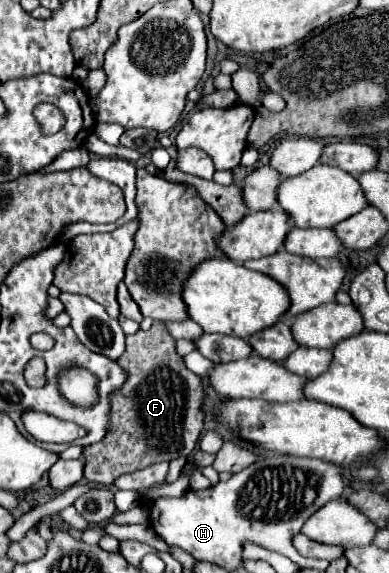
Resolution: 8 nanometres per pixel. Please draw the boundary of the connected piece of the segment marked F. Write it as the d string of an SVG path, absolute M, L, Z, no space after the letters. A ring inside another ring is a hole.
M161 322L127 336L127 350L117 360L127 378L109 402L109 426L101 442L83 448L85 478L97 486L111 486L119 476L143 470L155 462L189 456L203 430L201 378L185 368L175 352L175 340Z

